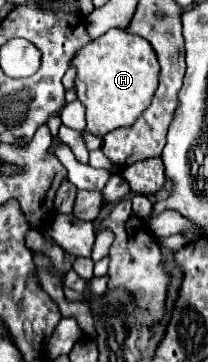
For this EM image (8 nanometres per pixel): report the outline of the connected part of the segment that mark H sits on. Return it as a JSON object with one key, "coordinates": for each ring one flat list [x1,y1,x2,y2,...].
{"coordinates":[[111,28,103,36,91,40,75,54,73,66,77,66,77,98,87,108,87,130,99,138,115,128,135,124,149,108,157,90,159,62,153,46,145,38,121,28]]}

